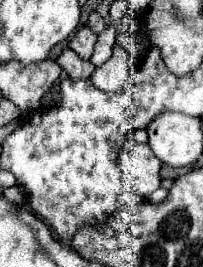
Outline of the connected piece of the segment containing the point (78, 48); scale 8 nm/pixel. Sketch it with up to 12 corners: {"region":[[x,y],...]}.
{"region":[[86,26],[70,40],[80,58],[92,56],[96,34]]}

